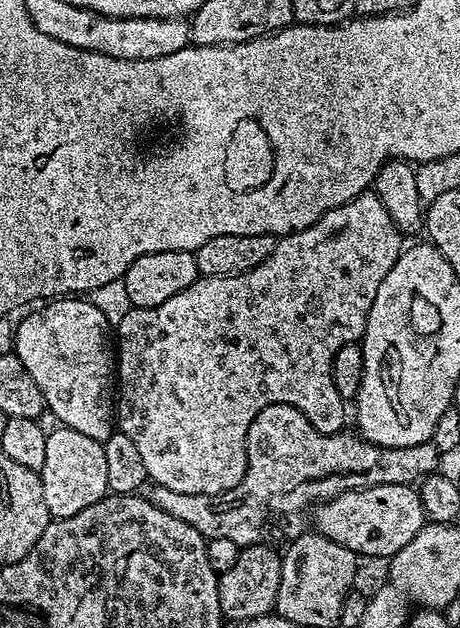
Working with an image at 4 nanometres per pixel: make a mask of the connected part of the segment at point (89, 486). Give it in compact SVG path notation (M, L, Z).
M60 425L59 430L51 430L45 440L45 464L41 471L45 508L49 508L52 519L77 516L81 508L97 504L106 498L109 491L105 480L105 452L103 443L77 432L73 428Z

